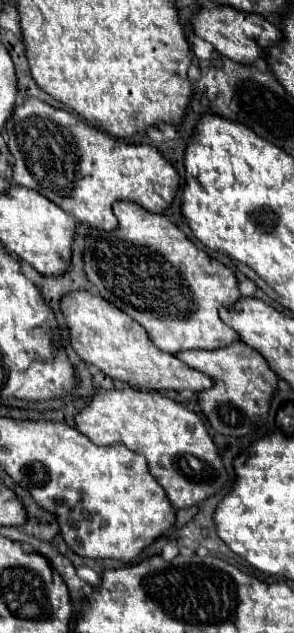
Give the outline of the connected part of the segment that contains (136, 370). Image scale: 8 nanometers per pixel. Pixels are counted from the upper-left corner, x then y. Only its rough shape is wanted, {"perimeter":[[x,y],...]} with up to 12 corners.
{"perimeter":[[90,290],[62,312],[72,348],[114,380],[156,392],[214,386],[156,348]]}

